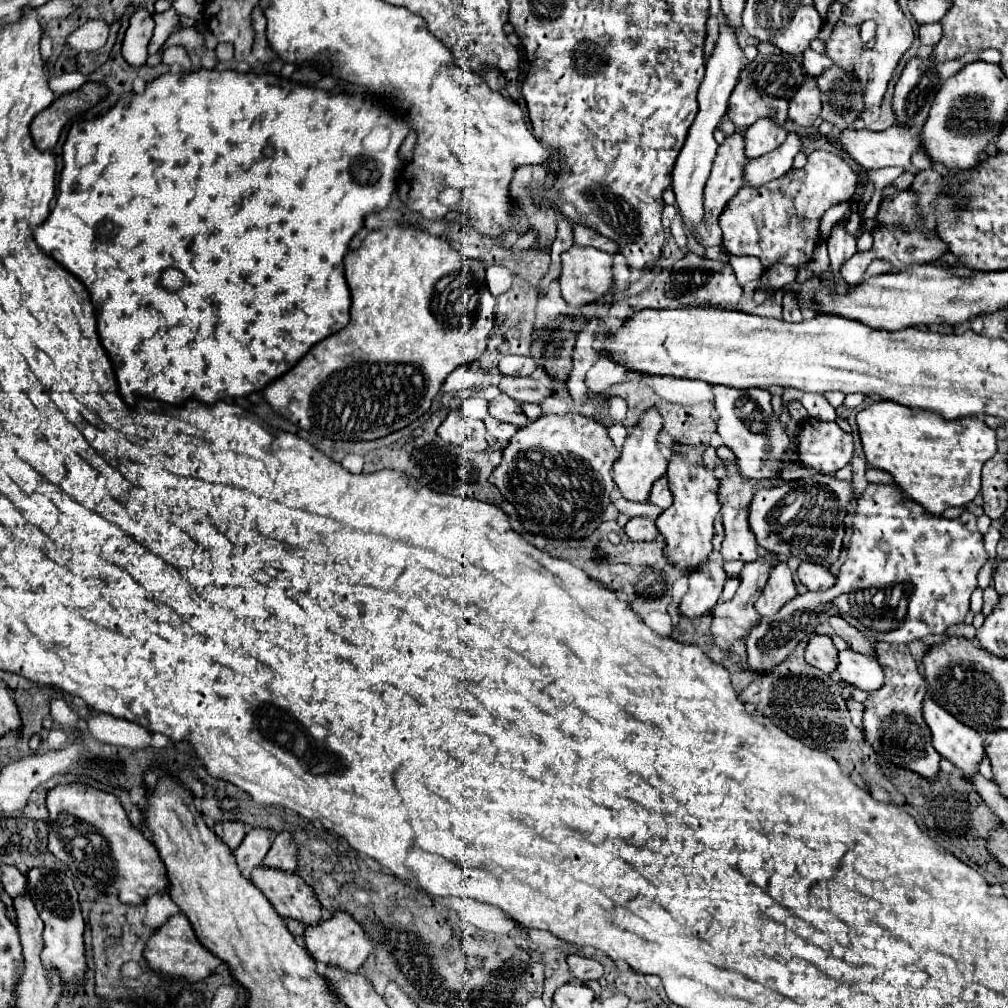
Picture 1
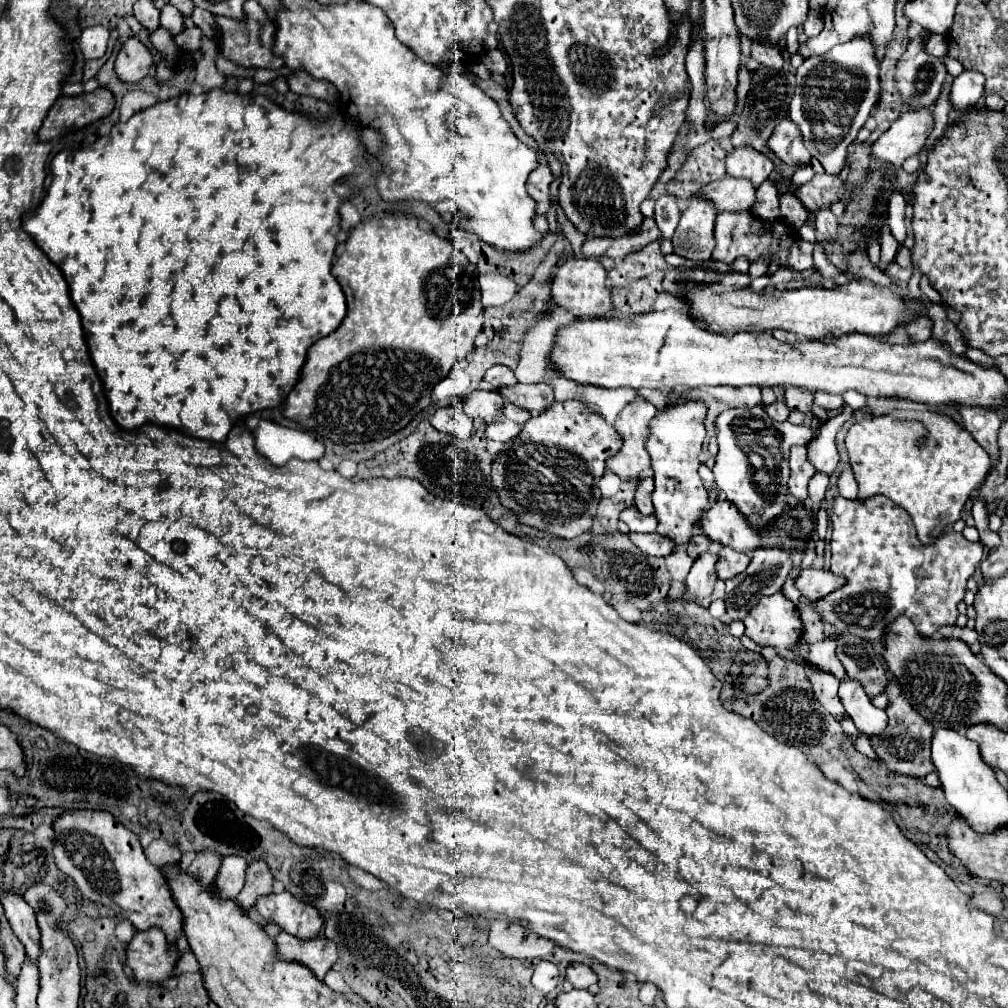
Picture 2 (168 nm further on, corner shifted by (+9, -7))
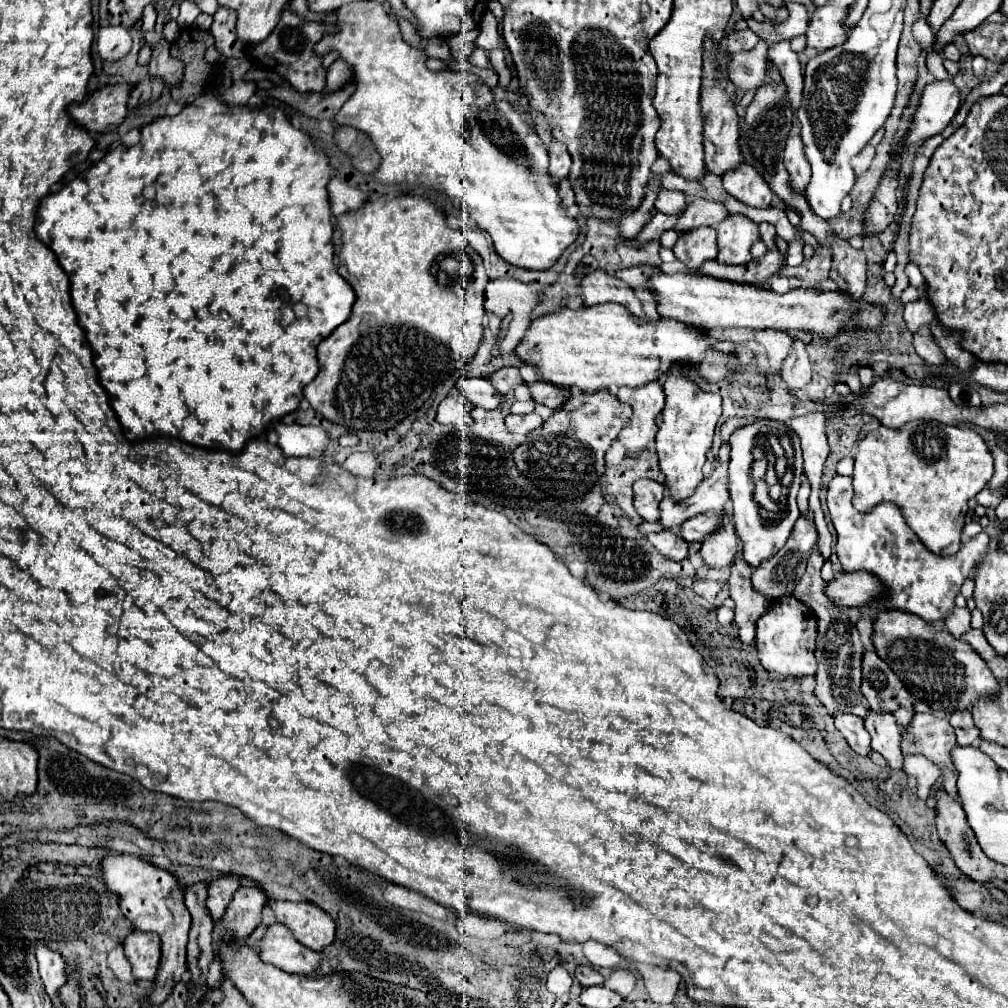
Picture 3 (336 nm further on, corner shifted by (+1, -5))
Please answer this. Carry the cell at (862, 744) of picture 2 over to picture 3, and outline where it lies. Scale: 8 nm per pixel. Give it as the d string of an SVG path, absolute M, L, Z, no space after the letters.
M906 756L904 758L904 772L908 776L916 778L916 782L918 782L916 794L922 800L928 798L930 786L940 780L940 770L932 762L928 762L926 758L922 758L922 756Z

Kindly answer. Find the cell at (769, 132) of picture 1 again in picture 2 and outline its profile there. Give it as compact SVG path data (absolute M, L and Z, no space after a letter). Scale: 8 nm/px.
M738 148L726 156L726 174L732 178L746 178L758 188L774 170L774 164L754 148Z

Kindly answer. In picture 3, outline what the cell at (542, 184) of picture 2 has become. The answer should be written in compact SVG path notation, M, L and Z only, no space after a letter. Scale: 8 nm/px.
M552 140L550 144L550 166L548 166L548 174L552 178L552 182L560 182L564 176L568 176L570 172L570 154L566 150L566 146L558 140Z

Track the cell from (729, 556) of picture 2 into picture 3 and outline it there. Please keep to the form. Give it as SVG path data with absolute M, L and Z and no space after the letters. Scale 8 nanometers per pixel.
M744 558L732 562L728 588L730 588L730 598L736 602L734 608L736 626L738 626L738 636L744 644L754 644L754 630L756 630L754 624L770 606L768 598L752 590L750 574L752 568L748 568L748 562L744 562Z

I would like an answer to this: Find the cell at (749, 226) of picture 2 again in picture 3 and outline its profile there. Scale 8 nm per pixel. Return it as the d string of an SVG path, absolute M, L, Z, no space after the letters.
M744 214L726 216L718 230L718 262L722 264L748 264L750 246L760 238L758 224Z

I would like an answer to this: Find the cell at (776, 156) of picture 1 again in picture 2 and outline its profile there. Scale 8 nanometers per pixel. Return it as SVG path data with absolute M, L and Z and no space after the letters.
M730 176L708 182L700 196L706 198L718 212L742 212L750 210L756 200L756 190L748 180L732 180Z

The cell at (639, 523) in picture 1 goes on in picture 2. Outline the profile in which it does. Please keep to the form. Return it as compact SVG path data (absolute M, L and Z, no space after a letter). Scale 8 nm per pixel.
M630 534L630 540L644 554L650 554L650 556L668 556L674 552L672 540L668 540L666 536L660 536L660 534Z

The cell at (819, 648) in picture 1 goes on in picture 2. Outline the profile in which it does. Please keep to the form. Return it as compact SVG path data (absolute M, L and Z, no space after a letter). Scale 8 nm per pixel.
M808 672L808 678L812 682L812 688L814 688L814 698L824 706L824 710L828 714L832 714L838 722L842 718L846 718L848 714L844 712L844 706L840 704L838 700L838 686L836 680L832 680L832 676L828 676L826 672Z

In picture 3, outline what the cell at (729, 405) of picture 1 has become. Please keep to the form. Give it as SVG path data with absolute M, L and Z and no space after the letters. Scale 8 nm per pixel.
M756 420L752 424L746 424L742 428L738 428L732 436L730 436L730 462L728 462L728 492L730 492L730 500L732 500L732 520L734 520L734 526L736 526L736 532L738 536L742 538L744 542L744 554L742 558L750 564L750 566L758 566L762 560L774 556L782 546L784 542L788 540L788 534L790 530L778 530L778 526L772 526L768 522L764 522L764 518L760 516L760 506L758 502L754 500L754 482L750 478L750 472L752 472L752 450L756 446L756 440L758 436L764 436L768 432L778 432L778 434L788 434L792 438L792 444L794 444L794 506L788 506L788 512L786 512L786 520L788 522L796 522L796 518L800 518L800 512L798 512L798 506L796 506L796 494L798 494L798 488L800 488L800 482L802 482L802 474L804 474L804 468L802 468L802 450L800 450L800 438L798 434L788 428L786 424L782 422L776 422L776 420Z

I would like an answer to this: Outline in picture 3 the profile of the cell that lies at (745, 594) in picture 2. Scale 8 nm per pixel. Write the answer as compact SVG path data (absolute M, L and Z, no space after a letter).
M808 512L806 516L800 516L798 522L794 524L794 530L792 530L788 542L778 550L778 554L768 558L768 562L760 562L760 566L752 574L752 586L754 586L756 592L764 594L770 600L778 600L782 596L792 594L796 582L800 582L800 578L806 570L806 558L808 558L808 554L810 554L810 550L812 550L816 538L818 538L816 528L812 524L812 518L814 518L812 512Z

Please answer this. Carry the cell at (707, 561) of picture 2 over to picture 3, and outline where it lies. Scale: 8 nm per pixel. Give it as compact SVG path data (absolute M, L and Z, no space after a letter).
M726 512L722 514L722 528L714 536L706 538L700 548L700 556L704 558L704 564L708 568L726 568L736 556L736 530L730 516Z

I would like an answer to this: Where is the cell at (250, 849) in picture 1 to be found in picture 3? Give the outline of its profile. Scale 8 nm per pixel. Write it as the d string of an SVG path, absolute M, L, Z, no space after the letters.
M222 876L218 880L212 880L210 886L208 886L208 910L210 910L210 916L214 920L220 920L224 916L224 910L226 906L230 904L230 900L234 898L234 892L240 888L240 880L234 878L234 876Z

